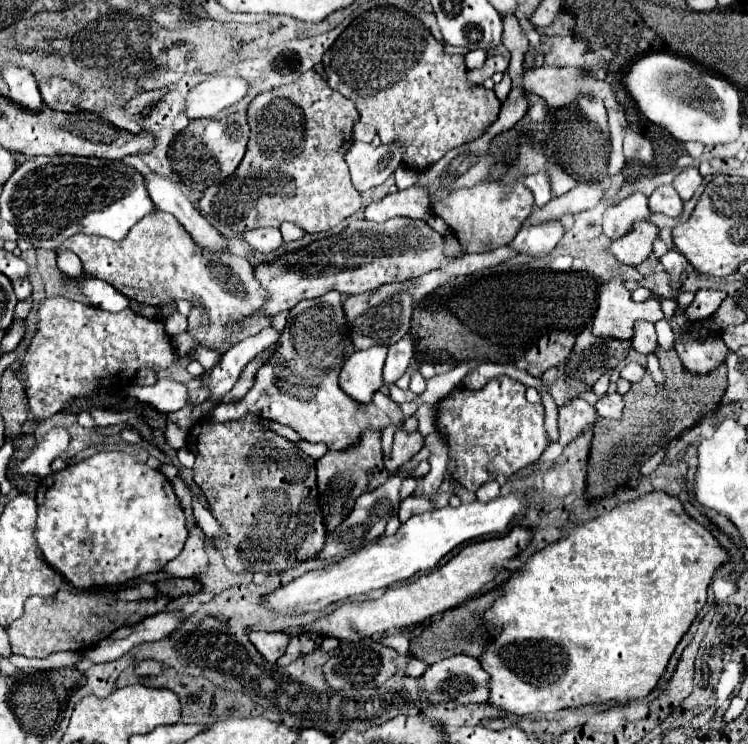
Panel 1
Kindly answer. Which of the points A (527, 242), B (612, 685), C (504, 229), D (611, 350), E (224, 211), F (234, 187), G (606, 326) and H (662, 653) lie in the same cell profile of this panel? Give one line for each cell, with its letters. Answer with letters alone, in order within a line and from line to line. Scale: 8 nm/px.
A
B H
C
D
E F
G

